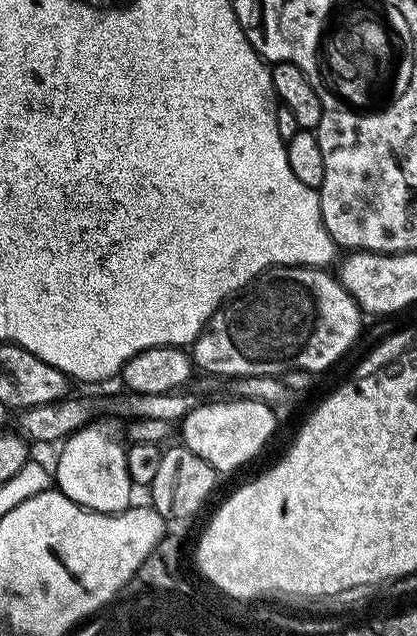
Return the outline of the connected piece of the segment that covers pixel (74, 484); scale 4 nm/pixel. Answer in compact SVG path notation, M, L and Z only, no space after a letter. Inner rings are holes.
M96 420L82 426L76 434L70 434L58 447L59 459L53 465L54 485L69 500L86 510L102 514L120 514L132 505L133 483L129 476L127 446L114 438L115 430L107 420Z

